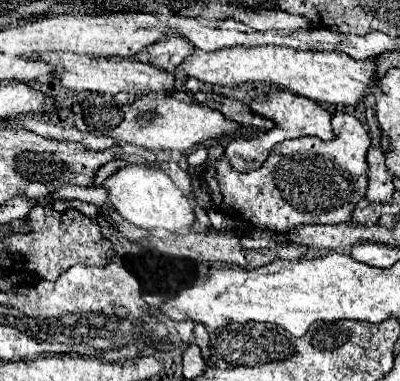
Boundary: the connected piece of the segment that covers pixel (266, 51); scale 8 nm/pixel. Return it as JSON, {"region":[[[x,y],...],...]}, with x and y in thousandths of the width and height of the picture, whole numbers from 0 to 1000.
{"region":[[[648,118],[628,129],[573,123],[533,139],[488,129],[458,165],[448,165],[433,181],[433,197],[443,234],[453,234],[473,202],[488,202],[518,223],[558,223],[558,228],[593,228],[603,218],[678,218],[783,265],[888,276],[903,265],[913,244],[923,244],[948,218],[933,207],[933,186],[938,186],[938,155],[928,150],[908,160],[888,160],[848,134],[793,139],[793,134],[738,134],[733,123]]]}

